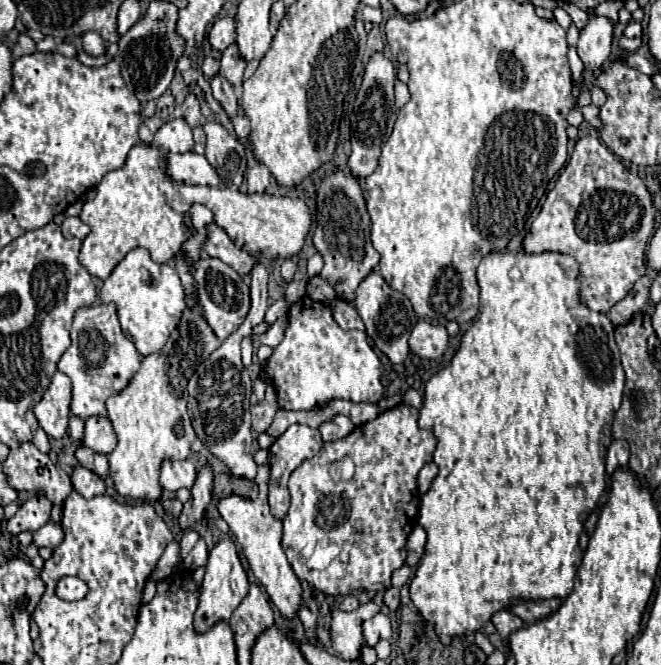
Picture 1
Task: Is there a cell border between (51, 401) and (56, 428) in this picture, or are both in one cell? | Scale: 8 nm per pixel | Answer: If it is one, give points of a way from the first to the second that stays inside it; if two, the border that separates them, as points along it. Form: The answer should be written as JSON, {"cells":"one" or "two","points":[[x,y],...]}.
{"cells":"one","points":[[52,430]]}

